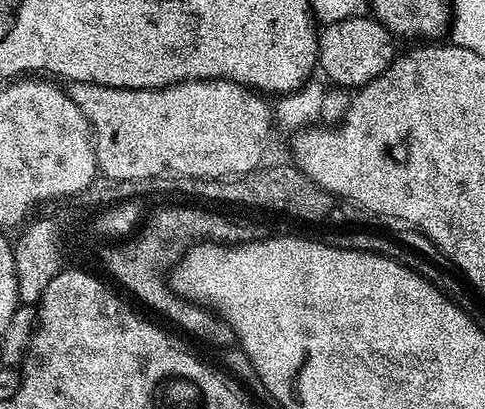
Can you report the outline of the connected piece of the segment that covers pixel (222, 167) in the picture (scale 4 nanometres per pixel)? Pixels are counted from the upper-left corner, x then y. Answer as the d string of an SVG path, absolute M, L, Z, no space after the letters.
M71 81L65 86L66 93L72 99L83 115L88 119L90 130L94 138L94 154L98 160L100 173L112 179L152 179L153 177L179 178L191 177L200 180L221 181L223 179L237 179L263 164L262 156L266 153L266 144L270 141L270 121L272 125L272 105L263 94L249 89L235 81L181 81L163 89L117 89L104 87L92 83Z

